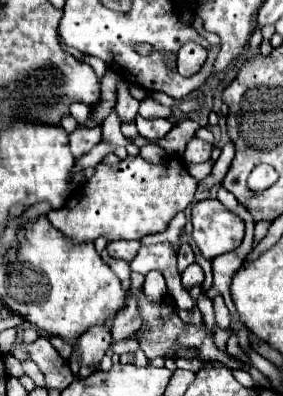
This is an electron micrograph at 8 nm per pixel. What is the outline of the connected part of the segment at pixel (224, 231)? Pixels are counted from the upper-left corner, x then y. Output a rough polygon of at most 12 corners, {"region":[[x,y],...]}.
{"region":[[218,198],[192,206],[194,240],[212,260],[244,238],[244,220]]}

